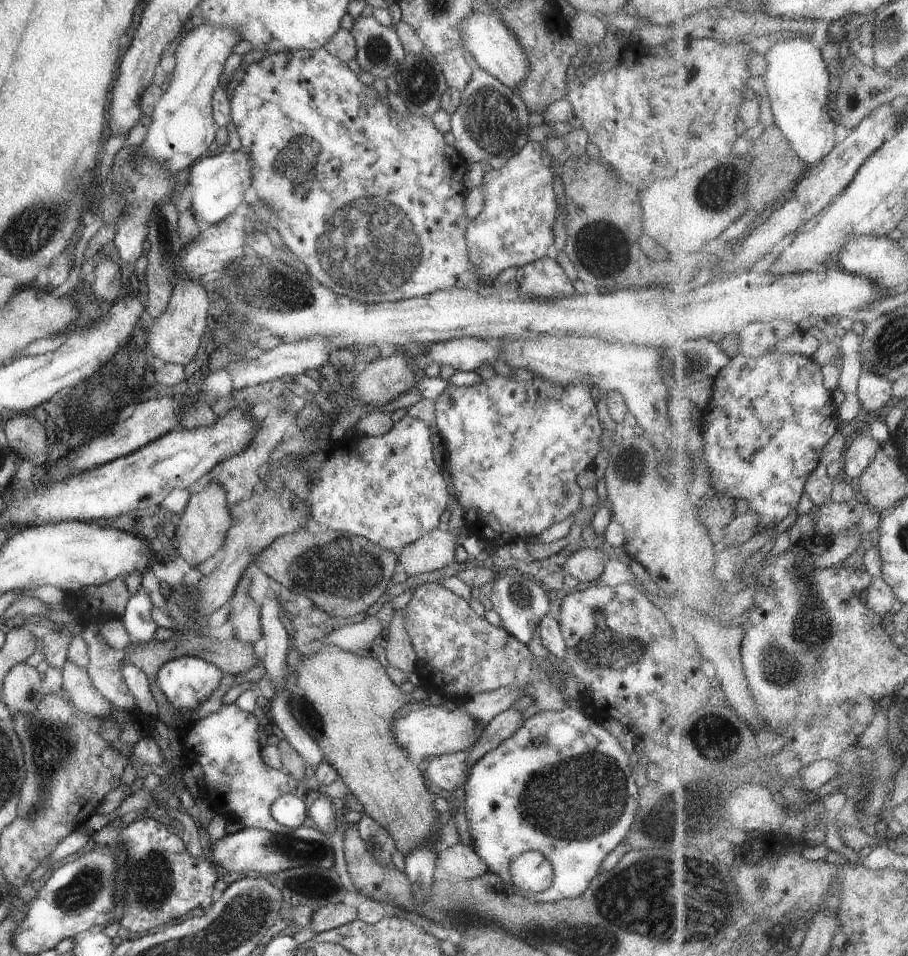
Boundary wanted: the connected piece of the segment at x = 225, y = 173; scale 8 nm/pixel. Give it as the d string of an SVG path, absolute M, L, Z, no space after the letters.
M230 150L202 158L189 170L187 189L184 195L190 201L192 216L199 216L209 225L223 219L233 212L251 190L251 165L249 155L242 151Z

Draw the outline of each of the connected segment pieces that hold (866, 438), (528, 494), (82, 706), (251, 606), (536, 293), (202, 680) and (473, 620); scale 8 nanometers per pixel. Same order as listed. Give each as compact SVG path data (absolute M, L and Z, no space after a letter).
M866 431L859 433L844 454L842 472L845 472L850 479L860 478L881 448L883 444Z
M512 369L507 377L496 374L494 378L481 379L477 384L470 387L449 385L435 398L433 401L434 423L445 450L443 466L451 476L455 499L462 506L462 518L469 534L478 536L483 542L487 542L493 548L501 547L502 544L505 545L506 542L509 543L515 538L526 542L530 536L537 536L543 529L550 527L553 523L562 521L565 517L578 510L582 488L577 485L575 476L584 468L592 467L593 458L604 442L604 435L601 424L597 419L595 404L593 404L590 396L591 390L591 386L586 384L576 385L575 387L561 387L548 383L531 371Z
M65 661L61 670L61 687L67 691L72 706L107 721L115 707L95 690L87 676L86 667L77 666L73 661Z
M247 568L243 570L243 574L236 582L236 587L234 588L234 594L232 597L232 606L227 619L231 621L233 637L237 637L243 642L253 644L262 636L260 625L260 608L257 607L257 603L248 595L248 574L245 573L246 570Z
M547 255L520 266L514 280L530 297L558 299L575 293L559 263Z
M182 656L163 663L154 682L173 708L187 710L207 700L223 675L206 660Z
M437 581L417 586L411 599L404 607L404 625L411 646L416 654L414 668L420 680L419 687L429 688L432 693L439 693L446 700L469 700L474 694L495 690L503 685L521 689L533 698L538 711L558 711L563 708L564 691L549 683L552 673L550 661L535 661L528 646L507 634L500 626L496 627L477 615L463 598L451 593Z

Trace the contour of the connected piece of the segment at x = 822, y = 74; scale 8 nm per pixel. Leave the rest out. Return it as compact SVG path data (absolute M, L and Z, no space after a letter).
M778 35L769 38L772 43L764 55L767 68L762 77L773 123L779 126L797 154L811 167L819 164L836 147L839 123L830 114L834 104L829 92L830 72L819 41L807 42L802 37L782 39Z

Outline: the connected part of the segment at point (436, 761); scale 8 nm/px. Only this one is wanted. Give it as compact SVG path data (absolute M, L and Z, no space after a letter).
M465 750L431 758L424 773L425 779L441 790L453 792L466 781L468 756Z

